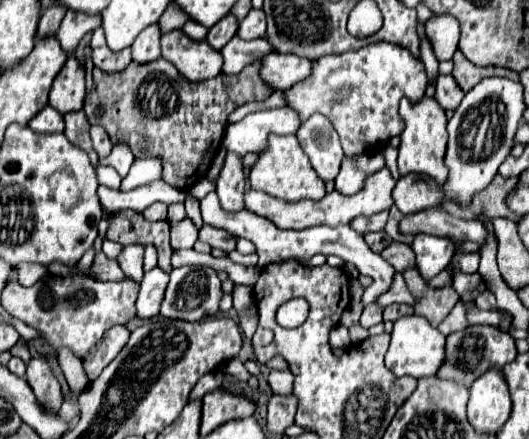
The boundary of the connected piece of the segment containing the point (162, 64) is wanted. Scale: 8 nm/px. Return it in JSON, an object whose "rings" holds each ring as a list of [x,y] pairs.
{"rings":[[[158,58],[152,64],[130,64],[124,72],[120,72],[120,76],[104,76],[104,72],[94,68],[94,88],[84,100],[84,114],[92,126],[98,124],[108,132],[112,144],[128,144],[134,158],[160,158],[162,180],[178,190],[188,190],[206,176],[222,144],[226,118],[230,116],[230,112],[234,112],[238,106],[246,102],[266,100],[270,96],[272,90],[264,86],[260,80],[260,66],[260,61],[256,60],[238,76],[218,74],[216,78],[200,84],[184,80],[184,76],[180,76],[176,68],[168,64],[168,60],[164,58]]]}

